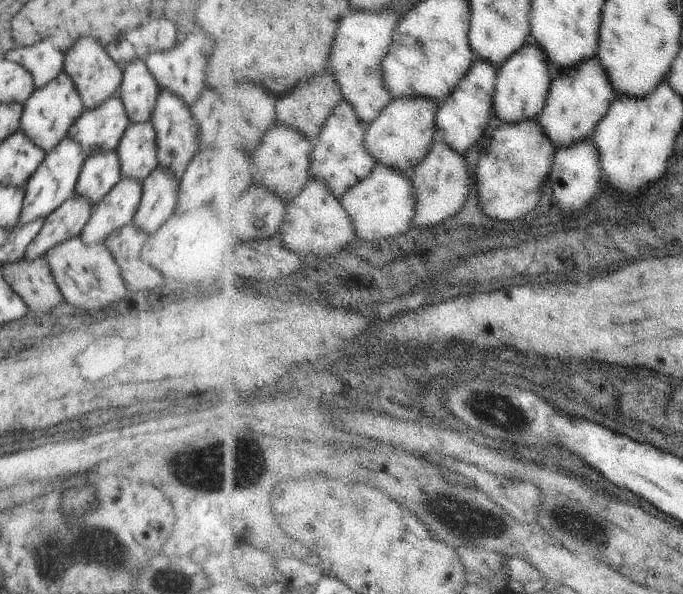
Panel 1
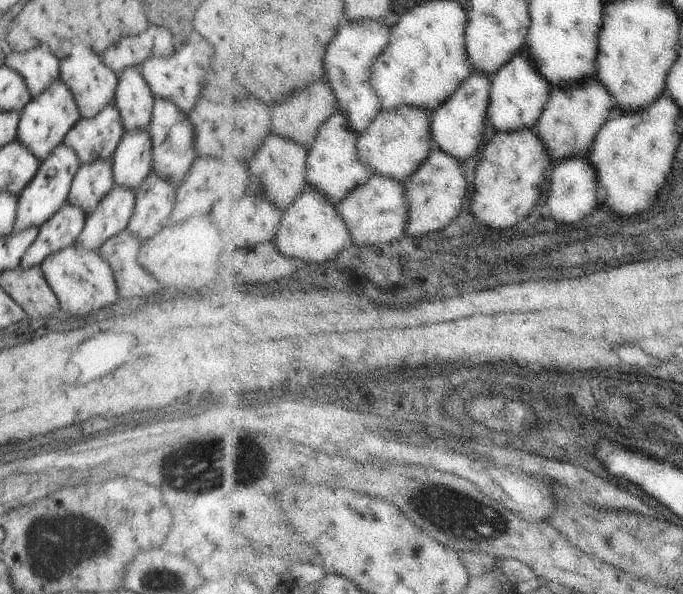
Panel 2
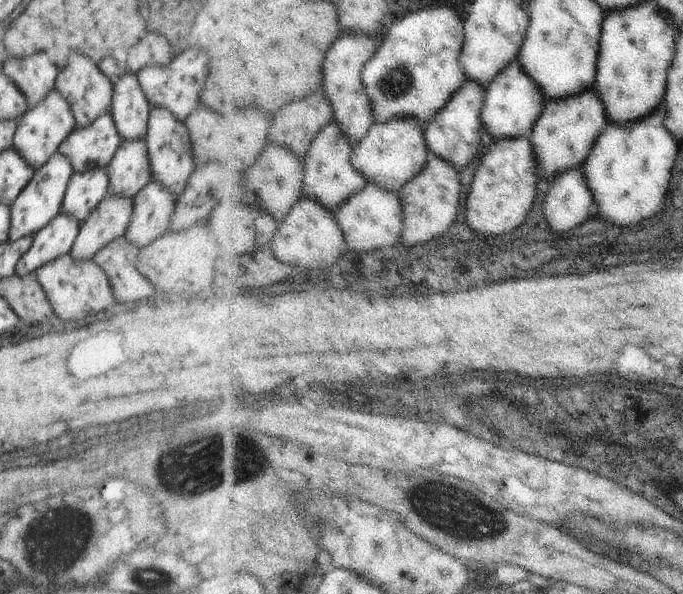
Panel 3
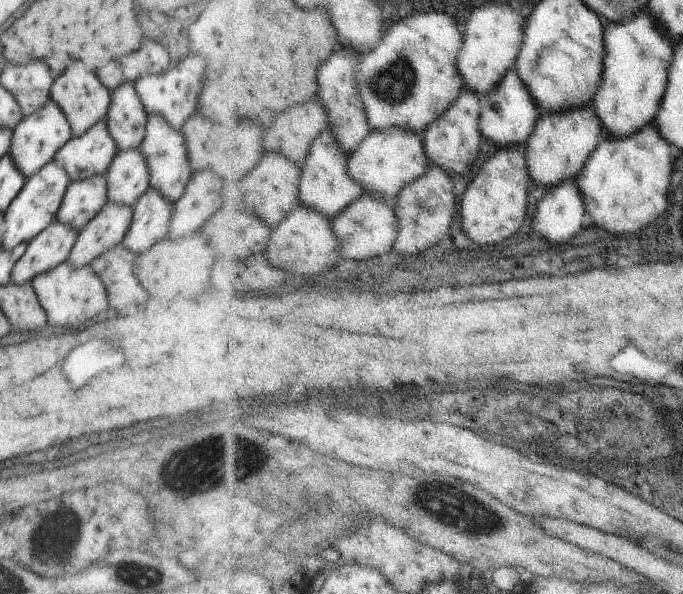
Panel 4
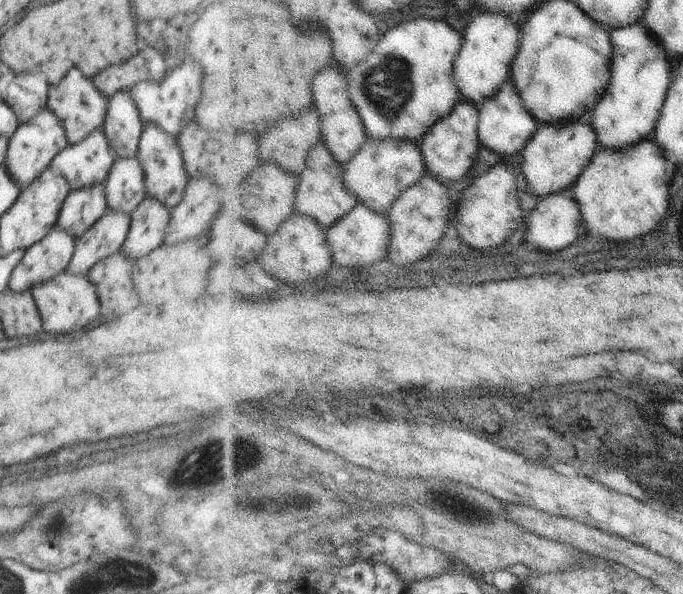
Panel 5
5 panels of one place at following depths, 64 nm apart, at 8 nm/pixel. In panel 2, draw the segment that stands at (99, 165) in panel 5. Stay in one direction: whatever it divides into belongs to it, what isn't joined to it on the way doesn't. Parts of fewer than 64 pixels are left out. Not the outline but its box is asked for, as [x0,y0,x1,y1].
[63,103,125,165]

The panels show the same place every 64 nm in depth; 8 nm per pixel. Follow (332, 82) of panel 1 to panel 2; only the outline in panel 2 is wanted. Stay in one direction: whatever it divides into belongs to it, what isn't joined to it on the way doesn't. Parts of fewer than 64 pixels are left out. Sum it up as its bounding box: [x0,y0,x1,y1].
[272,78,340,151]

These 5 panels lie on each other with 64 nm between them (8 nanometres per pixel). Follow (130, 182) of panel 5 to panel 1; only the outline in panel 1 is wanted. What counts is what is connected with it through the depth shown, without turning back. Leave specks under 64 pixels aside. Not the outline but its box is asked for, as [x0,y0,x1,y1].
[118,123,157,181]

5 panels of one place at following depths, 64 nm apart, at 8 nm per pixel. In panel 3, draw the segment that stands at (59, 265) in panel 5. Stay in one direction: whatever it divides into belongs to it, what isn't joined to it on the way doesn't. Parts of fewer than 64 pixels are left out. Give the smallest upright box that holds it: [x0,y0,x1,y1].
[15,214,81,276]

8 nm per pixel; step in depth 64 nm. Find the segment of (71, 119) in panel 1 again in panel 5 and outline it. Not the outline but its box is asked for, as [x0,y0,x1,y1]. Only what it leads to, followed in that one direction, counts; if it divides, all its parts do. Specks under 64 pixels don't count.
[3,108,68,188]

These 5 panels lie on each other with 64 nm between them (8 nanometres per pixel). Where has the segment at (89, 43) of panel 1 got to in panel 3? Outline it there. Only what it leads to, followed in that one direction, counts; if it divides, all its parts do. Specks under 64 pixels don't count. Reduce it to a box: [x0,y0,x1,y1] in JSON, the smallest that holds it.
[54,52,114,128]

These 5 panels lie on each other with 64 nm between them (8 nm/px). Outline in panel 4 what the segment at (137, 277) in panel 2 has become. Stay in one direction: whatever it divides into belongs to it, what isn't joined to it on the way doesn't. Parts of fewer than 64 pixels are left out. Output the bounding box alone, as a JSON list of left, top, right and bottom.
[89,244,148,310]

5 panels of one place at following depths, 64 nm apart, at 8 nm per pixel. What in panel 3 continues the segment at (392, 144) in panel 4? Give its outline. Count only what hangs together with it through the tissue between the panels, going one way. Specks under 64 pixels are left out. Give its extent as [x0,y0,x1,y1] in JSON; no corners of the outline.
[354,118,432,192]

